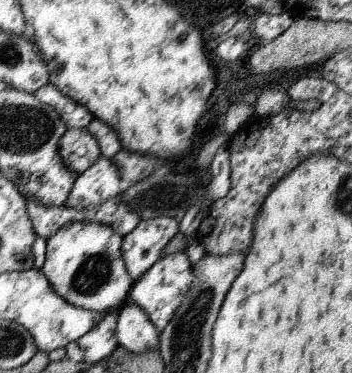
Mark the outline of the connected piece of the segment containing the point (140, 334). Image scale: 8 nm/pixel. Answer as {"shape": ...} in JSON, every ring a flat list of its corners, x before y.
{"shape":[[126,301,118,313,116,335,120,346,135,354,160,347,160,331,141,307]]}

